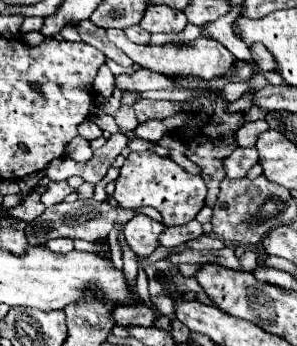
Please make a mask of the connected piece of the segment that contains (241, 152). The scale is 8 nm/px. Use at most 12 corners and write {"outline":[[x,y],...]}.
{"outline":[[237,147],[225,159],[225,173],[241,179],[259,161],[255,147]]}

